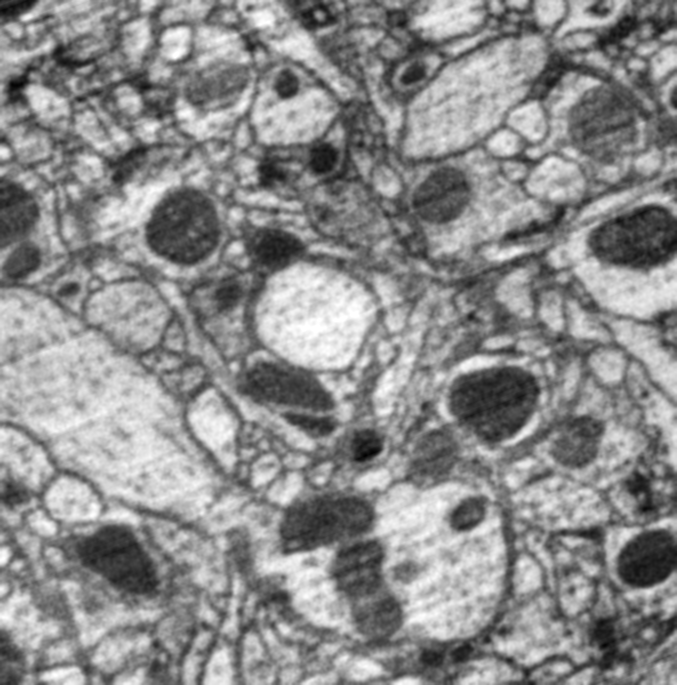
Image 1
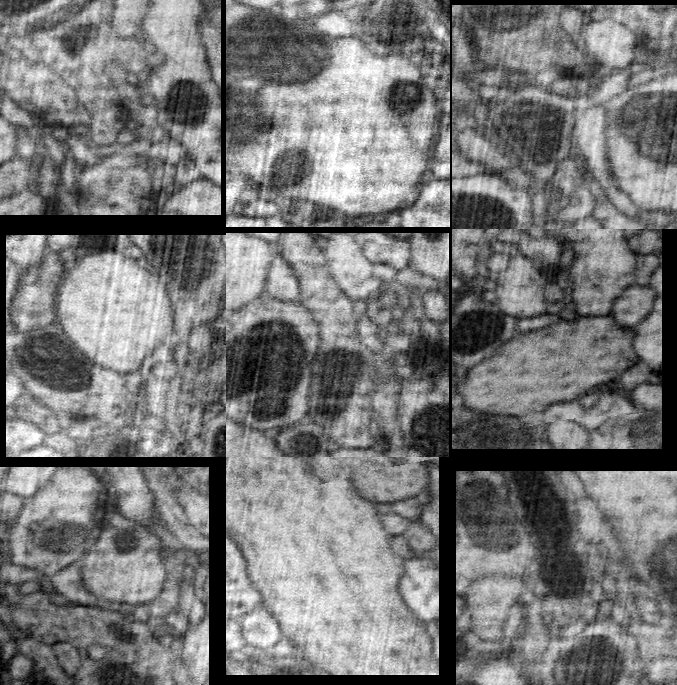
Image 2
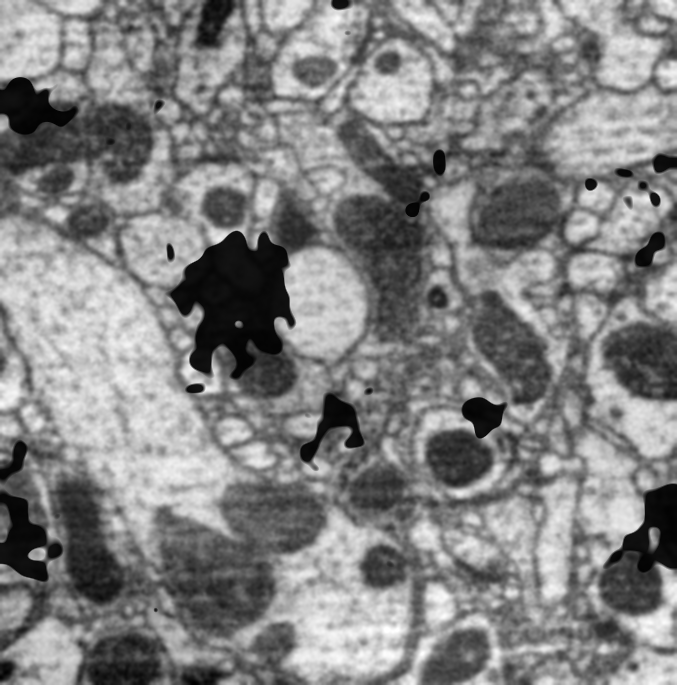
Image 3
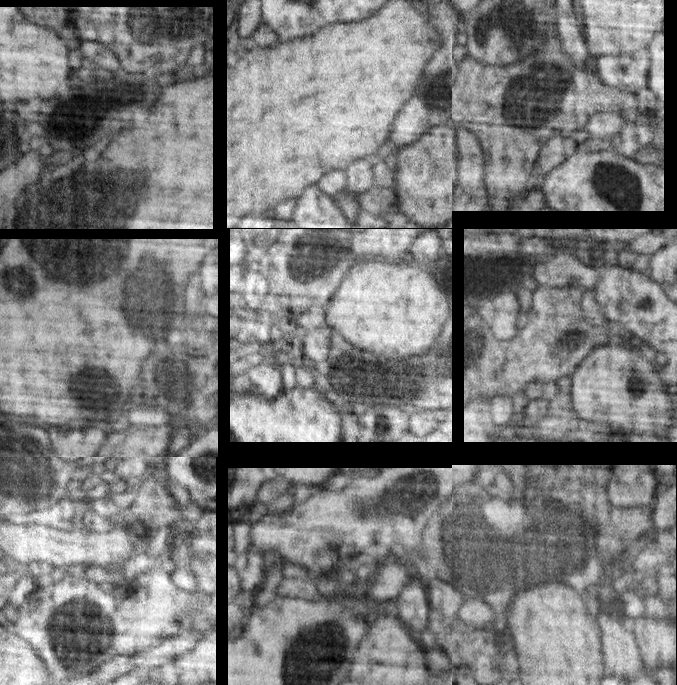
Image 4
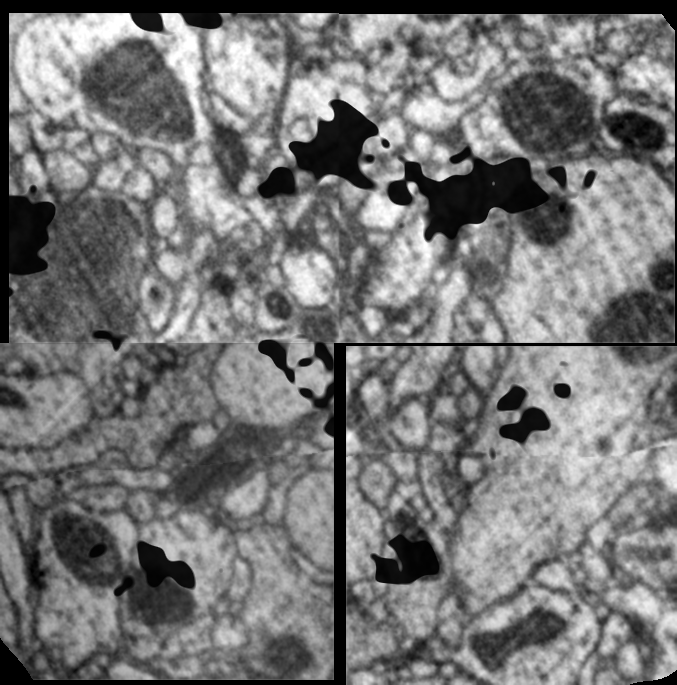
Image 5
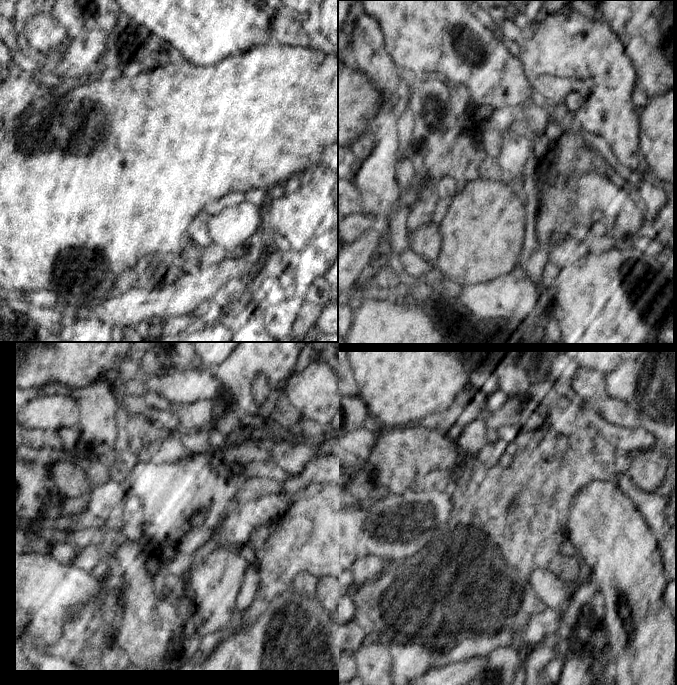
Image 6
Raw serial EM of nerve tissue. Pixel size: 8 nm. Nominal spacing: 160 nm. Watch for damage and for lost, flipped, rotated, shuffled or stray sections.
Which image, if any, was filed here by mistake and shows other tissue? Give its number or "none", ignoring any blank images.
none

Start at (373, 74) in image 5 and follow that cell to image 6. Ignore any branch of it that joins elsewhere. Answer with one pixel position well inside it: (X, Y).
(69, 480)

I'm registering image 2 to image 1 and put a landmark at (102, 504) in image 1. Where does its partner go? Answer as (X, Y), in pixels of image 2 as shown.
(288, 632)

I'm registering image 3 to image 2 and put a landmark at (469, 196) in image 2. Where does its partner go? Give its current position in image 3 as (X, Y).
(456, 422)

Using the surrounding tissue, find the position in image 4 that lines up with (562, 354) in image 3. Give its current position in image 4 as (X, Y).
(329, 577)

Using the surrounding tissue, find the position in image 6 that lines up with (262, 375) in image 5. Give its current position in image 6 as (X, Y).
(404, 371)

